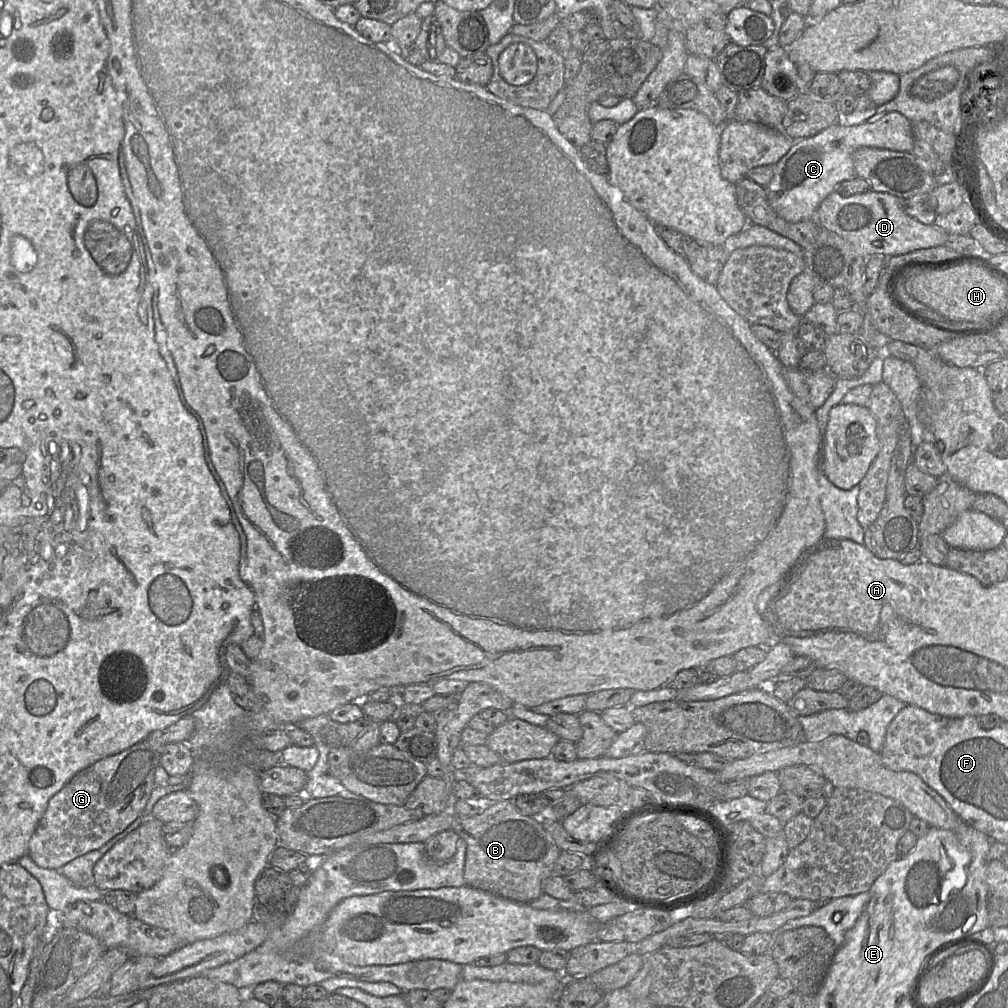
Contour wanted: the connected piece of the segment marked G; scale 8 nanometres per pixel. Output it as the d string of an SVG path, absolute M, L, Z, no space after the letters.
M143 740L76 774L50 799L29 841L30 858L40 867L57 870L124 831L142 814L156 787L155 771L165 745Z

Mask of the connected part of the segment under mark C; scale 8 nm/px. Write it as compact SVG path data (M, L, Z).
M890 112L874 122L851 123L841 120L815 136L795 140L789 152L774 165L774 177L768 187L768 200L775 212L791 223L815 218L821 202L836 186L856 178L853 153L860 147L911 152L914 147L913 124L904 115Z

